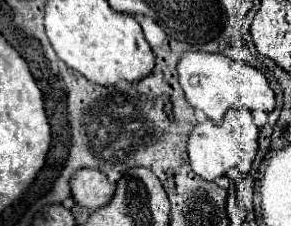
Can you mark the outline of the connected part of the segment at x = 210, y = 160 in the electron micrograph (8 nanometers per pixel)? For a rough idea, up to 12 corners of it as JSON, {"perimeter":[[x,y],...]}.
{"perimeter":[[250,110],[206,120],[188,136],[192,170],[206,180],[258,150]]}

